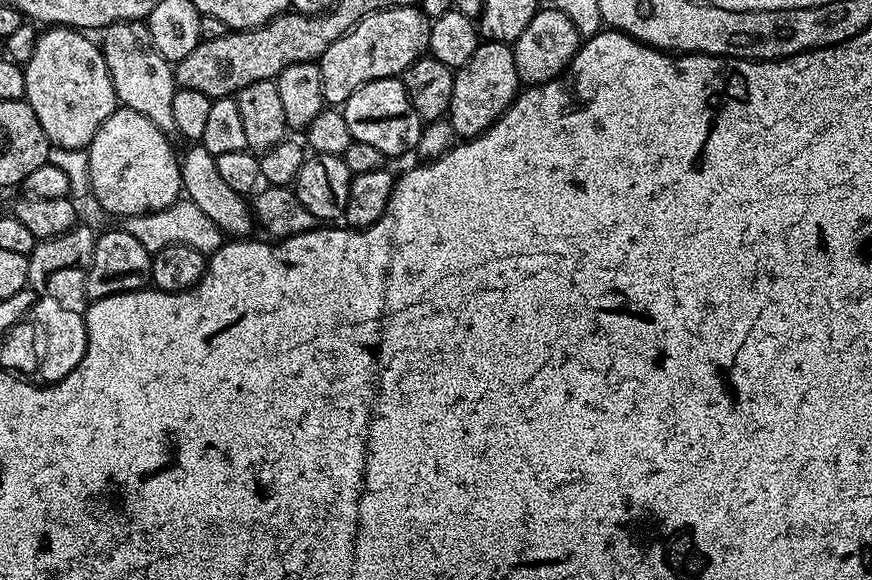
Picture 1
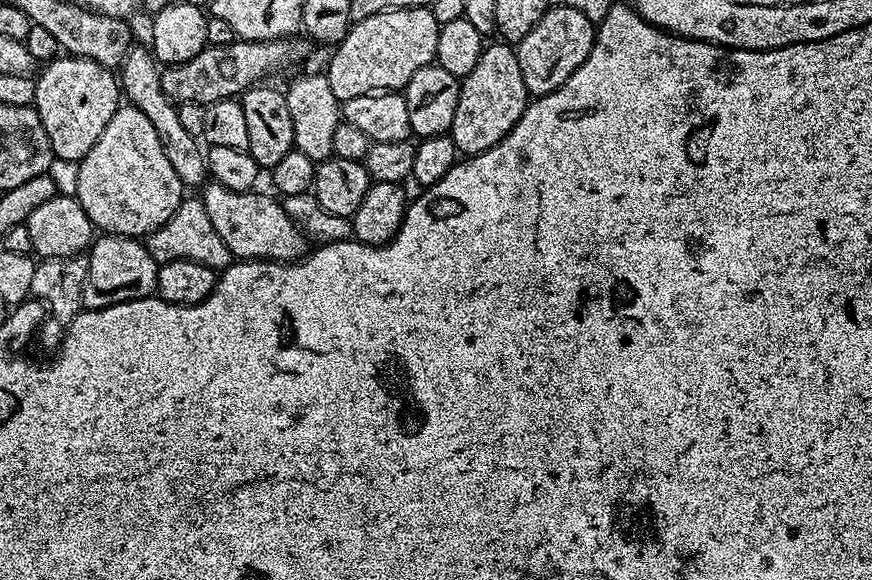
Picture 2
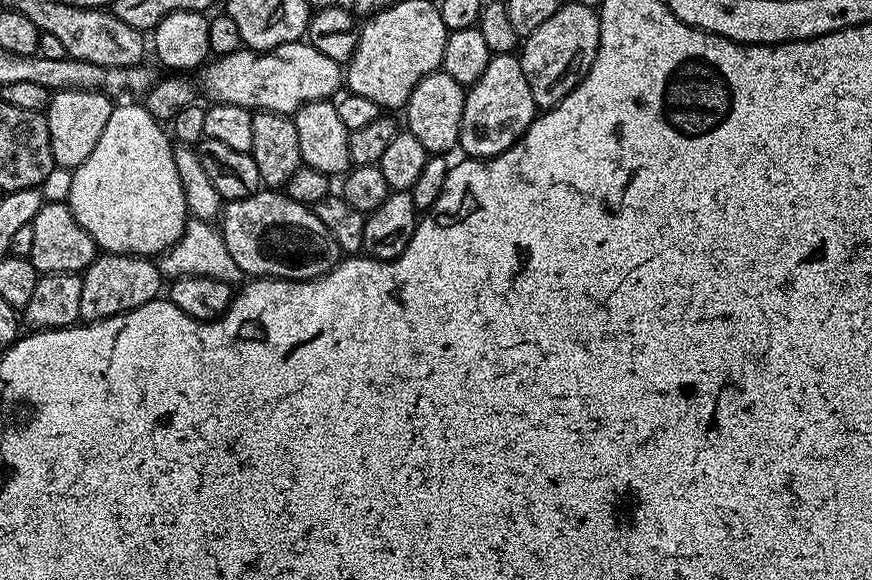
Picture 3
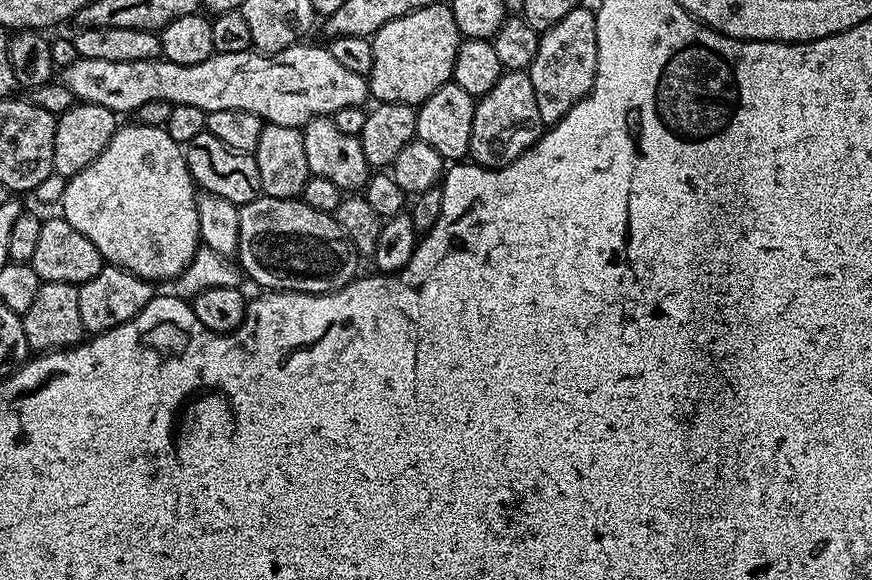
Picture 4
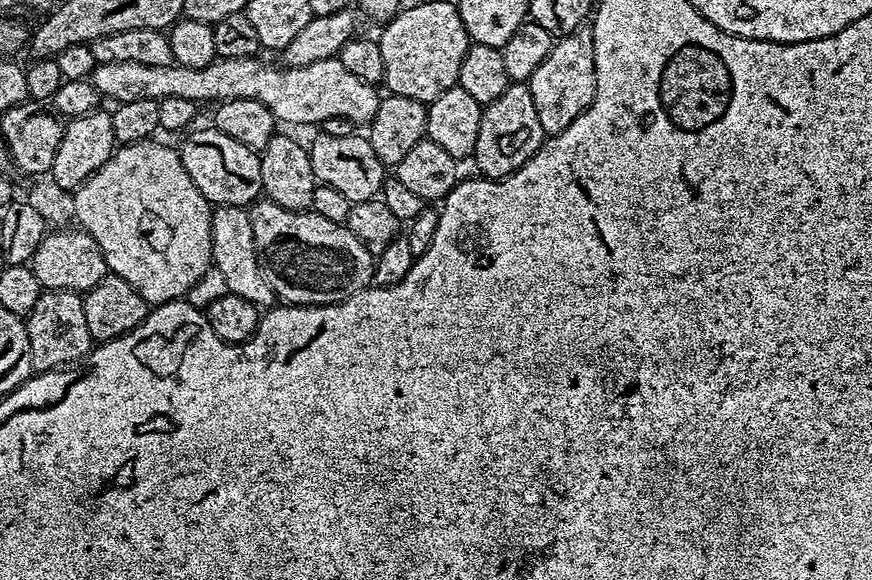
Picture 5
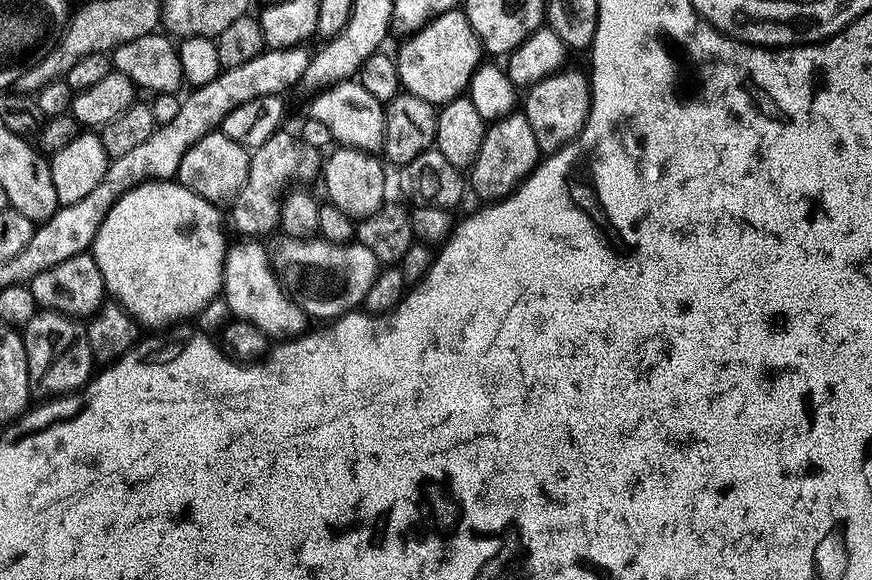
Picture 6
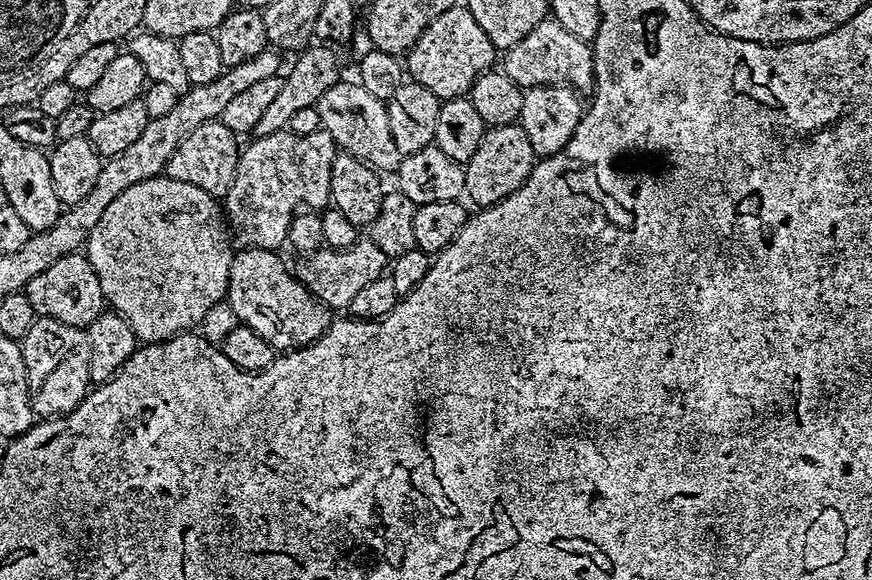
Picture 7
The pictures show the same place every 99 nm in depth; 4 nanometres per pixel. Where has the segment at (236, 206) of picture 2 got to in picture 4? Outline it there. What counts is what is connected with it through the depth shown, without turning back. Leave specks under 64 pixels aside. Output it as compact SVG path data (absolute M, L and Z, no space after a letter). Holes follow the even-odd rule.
M263 194L254 202L239 205L239 210L238 264L243 275L248 280L252 279L254 283L261 284L261 289L287 289L289 292L308 292L311 296L321 296L323 292L334 292L338 288L343 288L349 280L357 275L356 267L362 263L362 257L356 251L351 240L340 238L336 244L336 235L339 237L342 229L337 224L335 215L314 210L314 206L306 206L303 199L300 198L283 200L282 198L270 198Z

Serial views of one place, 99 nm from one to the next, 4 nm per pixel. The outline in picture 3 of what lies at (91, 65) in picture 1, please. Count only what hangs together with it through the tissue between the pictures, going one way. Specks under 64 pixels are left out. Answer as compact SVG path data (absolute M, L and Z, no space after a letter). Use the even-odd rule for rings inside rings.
M65 88L51 93L46 105L48 129L50 130L50 150L54 154L57 168L75 170L90 158L94 146L98 146L98 138L102 138L102 130L114 107L113 97L107 92L86 88Z

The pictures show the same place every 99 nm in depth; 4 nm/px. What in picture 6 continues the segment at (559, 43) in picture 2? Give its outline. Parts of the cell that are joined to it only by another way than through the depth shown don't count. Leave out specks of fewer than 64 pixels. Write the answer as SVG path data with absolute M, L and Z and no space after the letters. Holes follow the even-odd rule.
M560 70L544 80L531 85L522 96L522 111L534 130L541 153L551 154L565 148L569 142L579 136L588 120L588 111L592 105L592 85L589 77L580 72Z

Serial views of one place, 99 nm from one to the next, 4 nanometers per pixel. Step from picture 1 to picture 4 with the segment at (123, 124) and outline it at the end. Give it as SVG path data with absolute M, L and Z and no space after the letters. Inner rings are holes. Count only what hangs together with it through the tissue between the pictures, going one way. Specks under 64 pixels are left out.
M139 122L131 123L126 125L125 128L124 125L117 127L114 138L110 138L108 148L102 150L102 154L98 154L98 158L94 158L94 162L90 162L90 166L86 166L86 170L67 177L66 187L58 208L64 220L70 222L70 226L74 226L78 230L78 234L86 234L86 238L90 238L90 242L94 242L94 246L98 246L101 256L104 257L109 265L125 268L128 272L133 272L135 276L140 276L144 280L153 282L168 280L168 282L172 282L187 270L188 264L202 244L200 226L198 224L198 206L196 205L198 189L192 183L192 175L184 157L184 148L178 142L174 142L174 138L170 138L167 127L155 128Z

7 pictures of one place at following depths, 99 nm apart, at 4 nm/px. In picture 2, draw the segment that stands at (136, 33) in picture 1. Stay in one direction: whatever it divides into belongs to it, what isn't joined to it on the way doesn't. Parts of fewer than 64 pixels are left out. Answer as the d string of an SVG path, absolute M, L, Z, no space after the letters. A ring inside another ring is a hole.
M134 46L118 69L118 79L127 103L142 110L142 114L150 118L150 126L154 126L158 133L158 142L162 142L162 150L166 150L166 158L170 166L174 166L174 174L178 174L185 189L199 189L209 179L208 157L198 137L182 127L182 121L178 119L177 105L170 98L166 98L160 81L161 71L161 65L147 47Z

